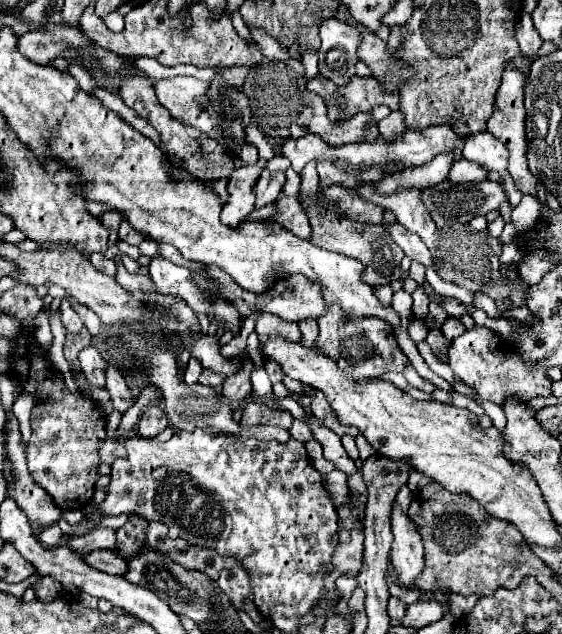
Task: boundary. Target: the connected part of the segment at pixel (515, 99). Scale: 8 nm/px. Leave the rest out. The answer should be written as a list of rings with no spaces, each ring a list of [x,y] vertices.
[[[506,67],[504,75],[502,75],[502,85],[498,89],[496,95],[496,107],[492,117],[488,119],[488,131],[500,139],[504,143],[504,147],[510,153],[508,159],[508,171],[510,177],[516,183],[516,189],[524,195],[530,193],[532,197],[538,199],[538,191],[536,191],[536,183],[538,179],[530,173],[528,169],[528,161],[526,161],[526,129],[524,129],[524,119],[526,119],[526,111],[524,111],[524,85],[526,85],[526,77],[516,69],[516,67]]]

